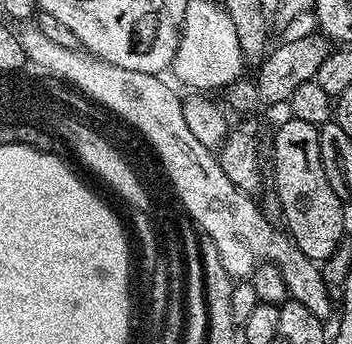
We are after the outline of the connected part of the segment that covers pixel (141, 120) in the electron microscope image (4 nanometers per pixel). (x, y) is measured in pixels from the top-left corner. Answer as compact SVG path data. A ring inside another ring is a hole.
M36 28L25 31L22 29L19 37L26 59L30 63L34 62L41 69L38 71L44 72L48 77L58 79L78 91L81 89L91 101L106 106L113 114L118 114L127 125L134 126L149 141L150 148L157 153L154 154L156 161L169 166L169 172L173 174L173 180L177 184L178 190L181 191L180 201L184 213L189 218L193 217L192 225L198 231L201 229L205 233L204 237L213 242L215 248L219 248L219 256L223 259L223 268L227 268L227 272L234 280L252 279L256 271L266 264L277 266L279 272L282 273L283 280L286 281L289 298L303 304L303 308L307 308L310 312L315 312L315 316L320 322L328 323L330 321L329 317L333 314L335 301L328 294L327 285L323 282L321 266L307 256L303 256L303 252L299 252L299 248L294 246L292 238L280 229L277 231L261 215L260 208L249 199L252 197L246 191L238 190L235 184L231 184L231 180L227 180L227 172L223 172L218 155L203 144L199 144L199 140L195 140L194 134L191 133L191 128L187 128L187 120L183 120L182 95L177 95L164 82L166 80L164 77L119 68L115 64L104 62L102 58L97 58L84 48L75 50L63 48L62 45L55 44L55 40L47 40L47 36L43 36L43 32Z

